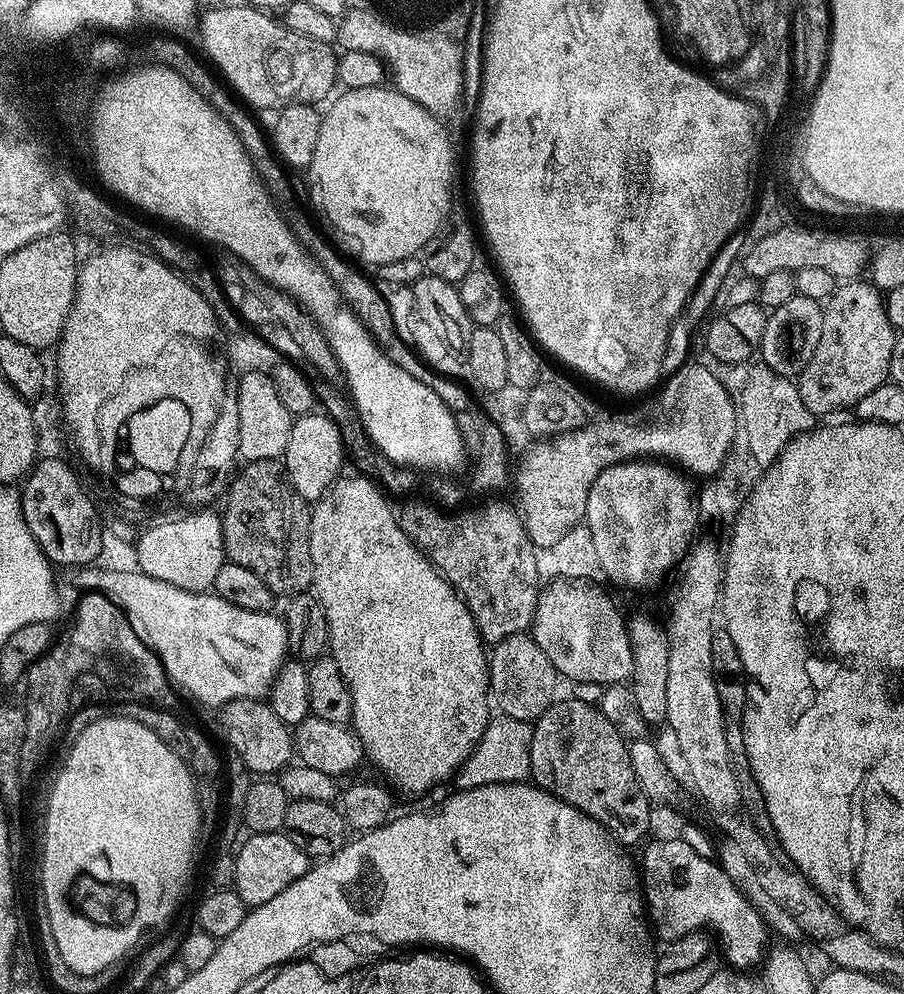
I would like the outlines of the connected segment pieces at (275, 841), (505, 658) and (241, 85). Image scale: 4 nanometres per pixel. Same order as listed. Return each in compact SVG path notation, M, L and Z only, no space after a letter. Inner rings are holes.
M283 831L249 835L243 842L245 844L241 843L235 853L234 890L249 909L270 902L270 898L282 894L282 890L286 890L286 886L298 882L298 878L302 878L302 874L306 874L309 870L310 857L302 850L298 850L298 846L294 846L294 842Z
M519 632L502 638L490 648L488 683L490 696L501 713L510 718L535 722L557 699L556 667L542 654L542 646L531 635Z
M236 4L233 8L212 8L209 10L208 13L201 15L198 20L198 27L200 26L200 44L204 47L203 55L207 57L209 56L210 59L216 63L215 71L219 73L221 77L226 81L227 87L231 89L233 93L245 105L251 106L253 109L256 110L263 110L265 108L274 108L274 109L281 109L285 108L286 106L290 106L291 104L311 104L313 106L319 105L319 100L327 101L329 97L333 95L332 87L337 87L337 53L334 51L332 53L333 45L331 43L324 43L322 41L315 41L314 38L303 36L300 33L296 33L294 30L288 28L288 25L284 22L281 22L279 19L271 20L269 13L267 11L261 10L259 8L254 8L251 6L245 6L243 8L242 5Z

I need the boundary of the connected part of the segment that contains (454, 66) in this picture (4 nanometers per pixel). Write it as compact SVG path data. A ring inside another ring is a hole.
M352 15L344 24L343 37L338 44L351 45L352 48L379 51L387 57L395 69L399 81L397 92L406 94L435 116L448 118L448 115L460 104L460 95L464 92L465 54L458 54L448 40L418 36L407 36L403 32L392 31L386 24L381 24L372 16Z

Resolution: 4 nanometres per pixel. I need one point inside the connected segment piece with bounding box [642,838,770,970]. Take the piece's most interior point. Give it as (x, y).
(684, 892)

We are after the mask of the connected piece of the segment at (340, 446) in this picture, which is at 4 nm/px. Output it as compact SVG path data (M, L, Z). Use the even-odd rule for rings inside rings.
M316 410L305 416L295 417L290 438L286 442L282 463L288 483L302 499L309 502L321 500L328 493L328 487L341 475L340 467L345 467L346 464L344 443L338 426L326 414L321 414Z

